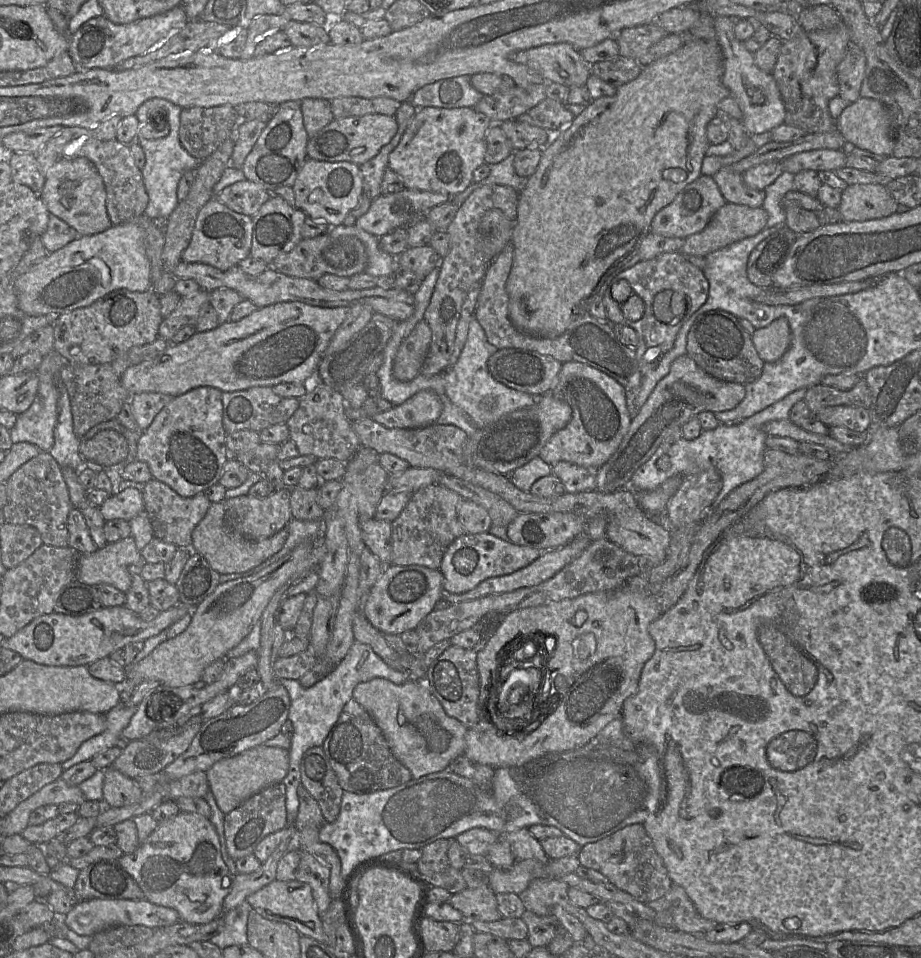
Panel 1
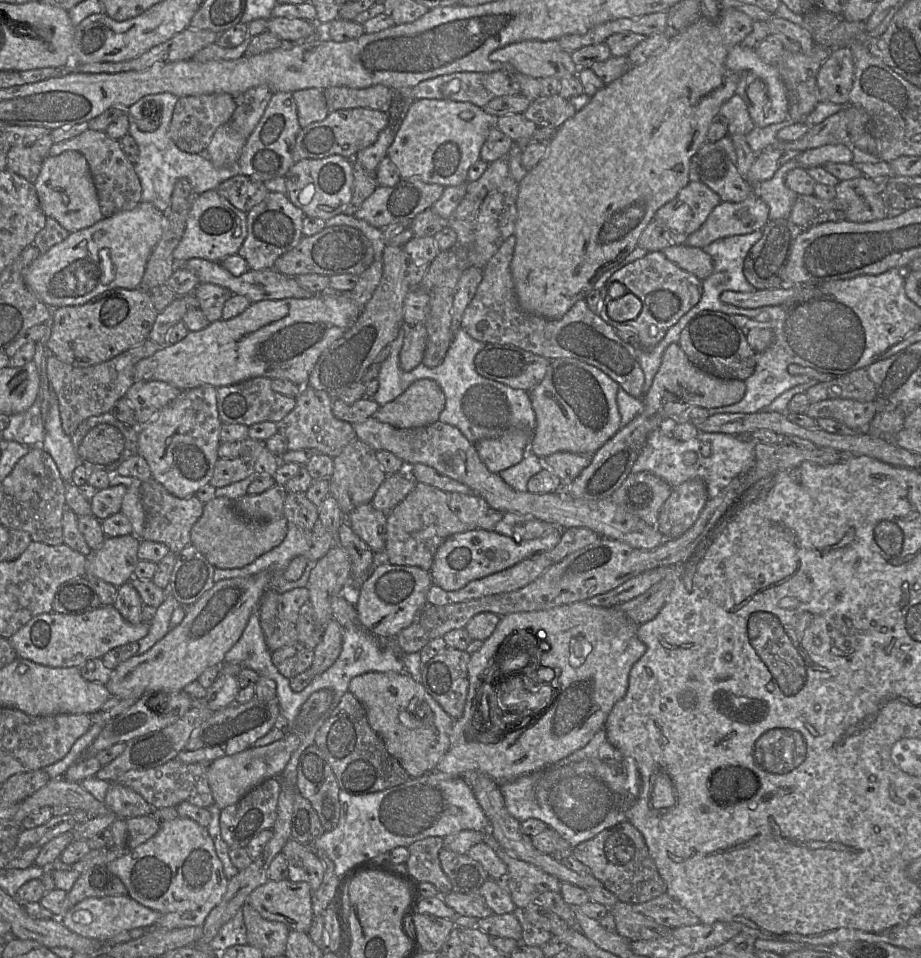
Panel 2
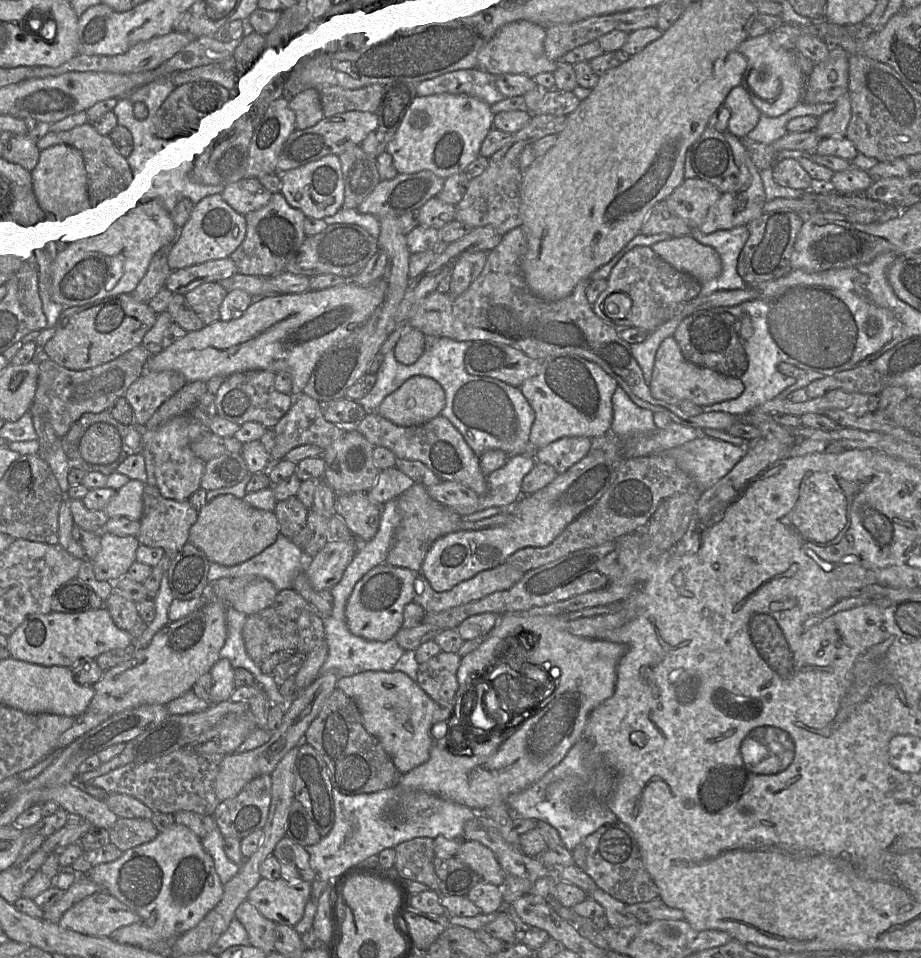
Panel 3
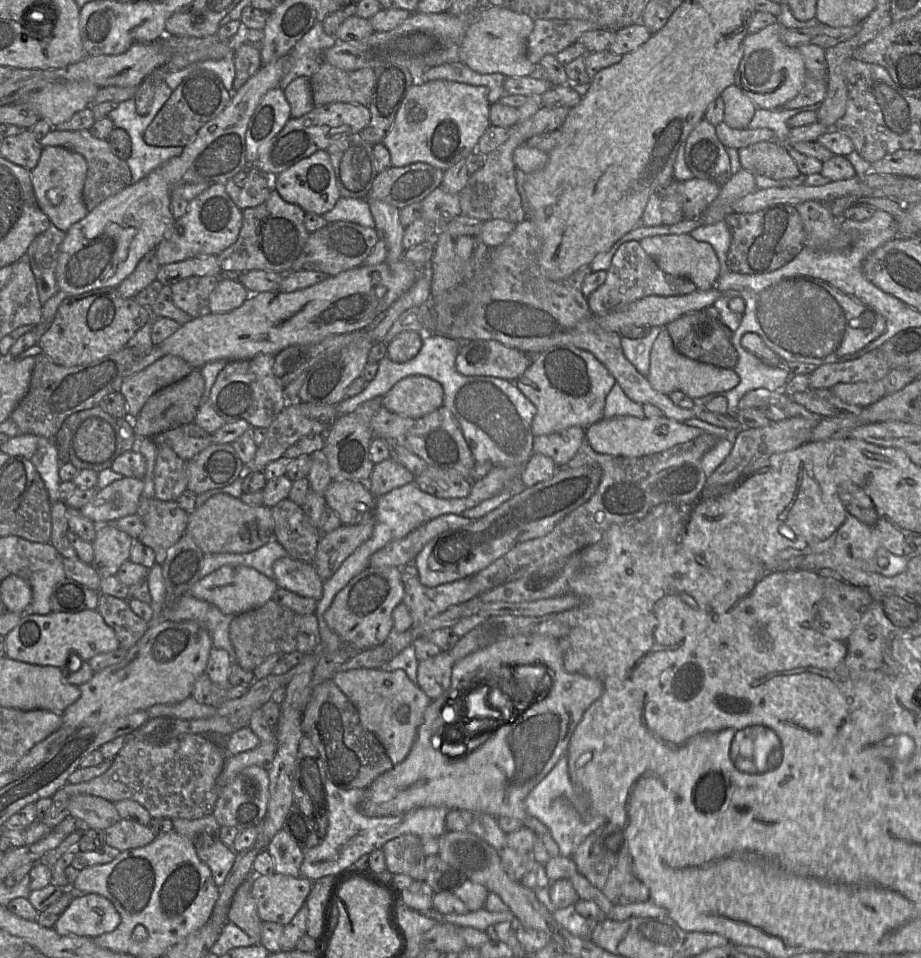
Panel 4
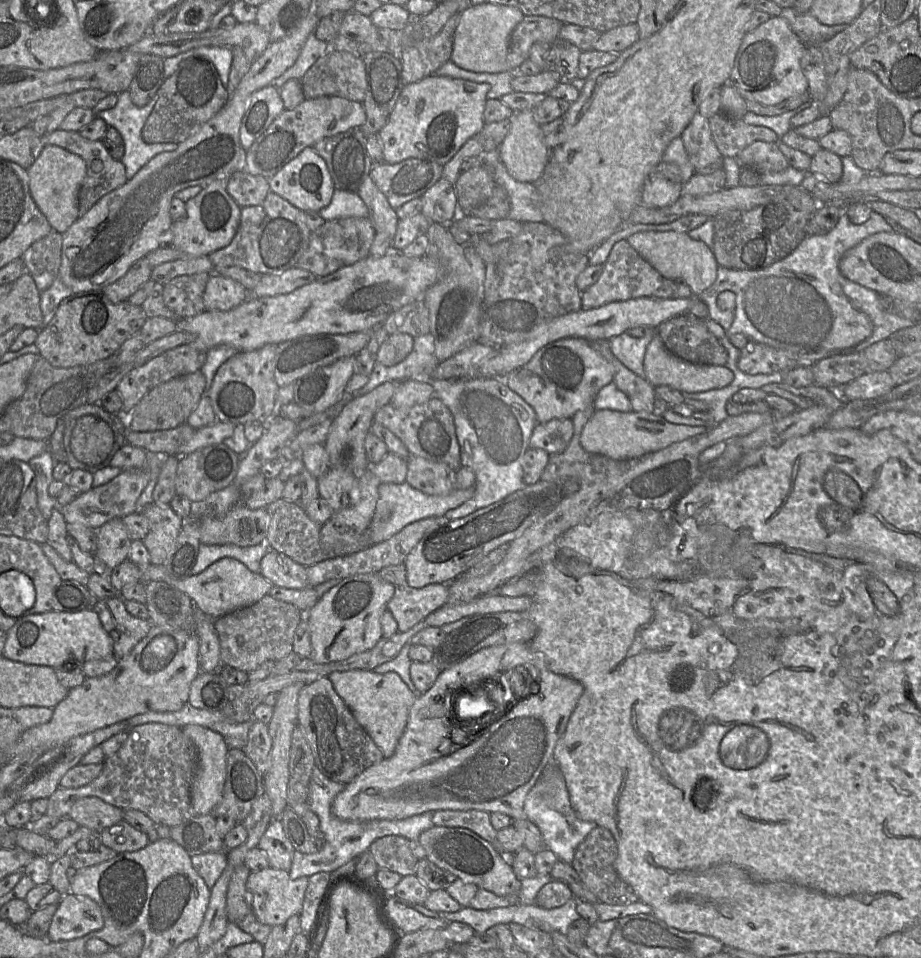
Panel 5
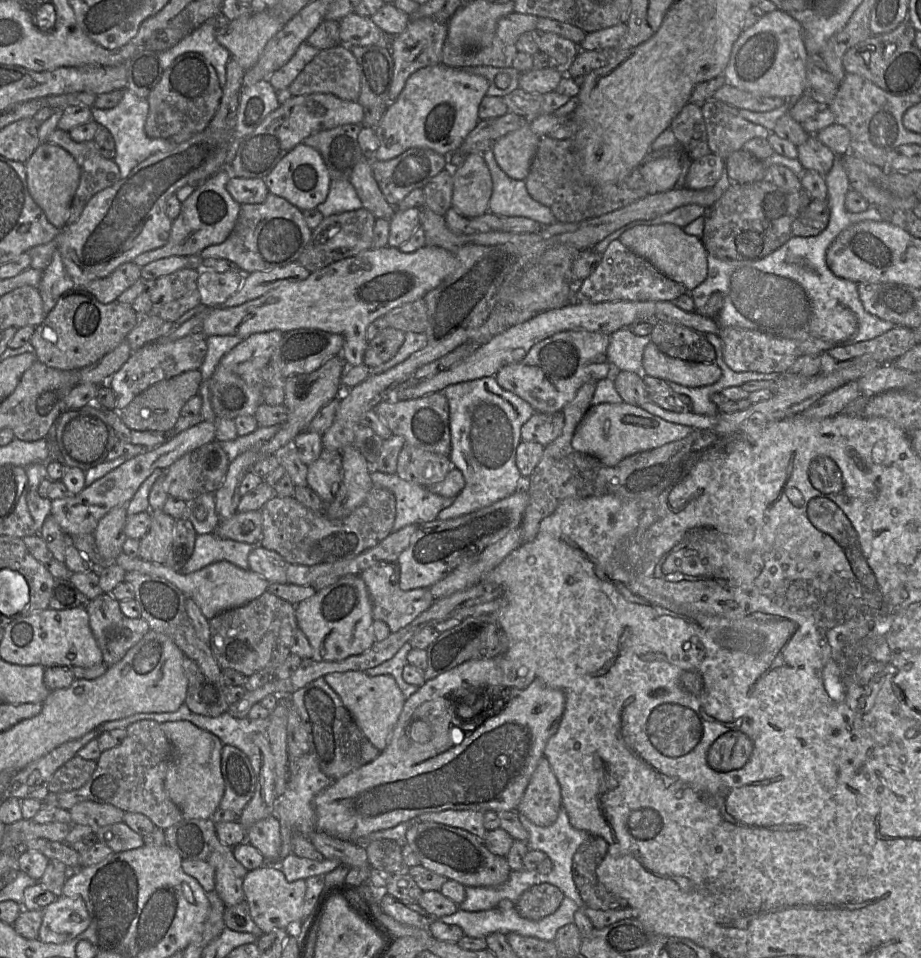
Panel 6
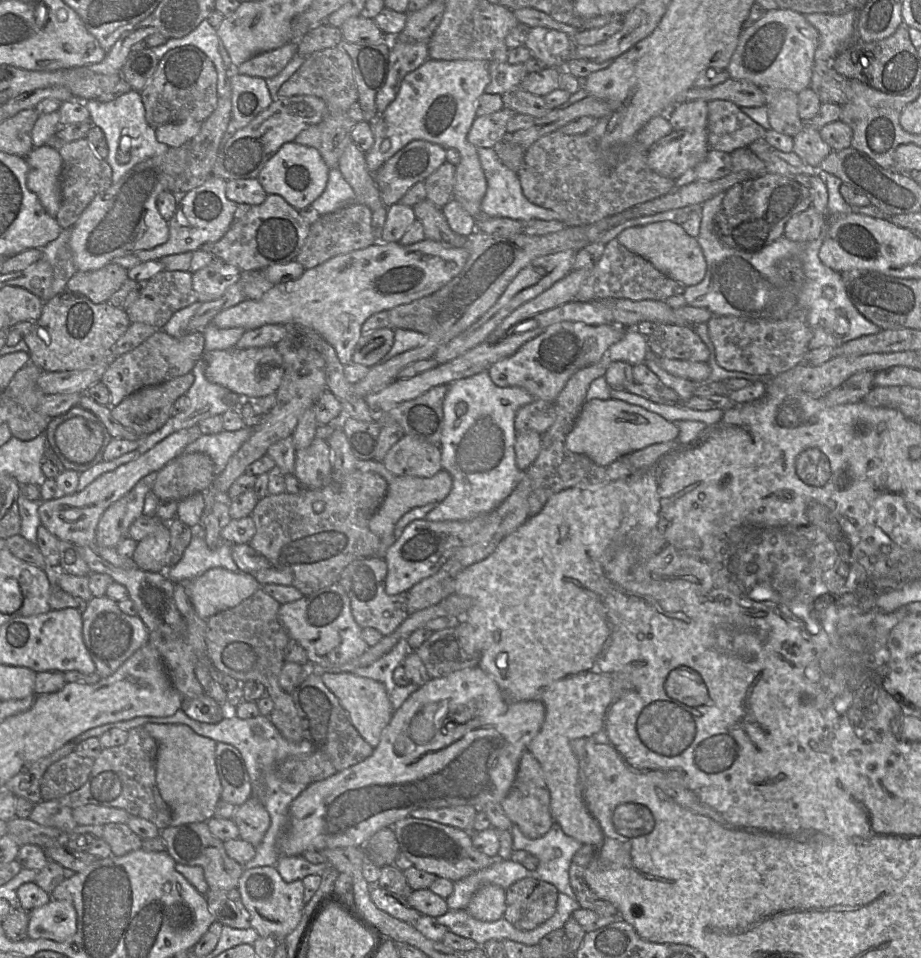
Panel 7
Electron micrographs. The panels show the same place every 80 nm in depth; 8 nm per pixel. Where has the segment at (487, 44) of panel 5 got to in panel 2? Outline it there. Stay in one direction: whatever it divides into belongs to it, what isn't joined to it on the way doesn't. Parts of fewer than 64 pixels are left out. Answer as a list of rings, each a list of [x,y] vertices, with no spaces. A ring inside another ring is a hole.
[[[557,40],[515,42],[493,51],[489,57],[492,61],[510,63],[519,72],[534,78],[552,76],[560,80],[575,74],[578,76],[578,66],[573,62],[571,54],[563,50]]]

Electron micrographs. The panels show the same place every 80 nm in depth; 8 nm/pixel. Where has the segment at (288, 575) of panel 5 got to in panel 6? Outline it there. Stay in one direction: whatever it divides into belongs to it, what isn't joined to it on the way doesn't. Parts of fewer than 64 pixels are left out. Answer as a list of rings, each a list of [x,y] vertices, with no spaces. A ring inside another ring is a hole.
[[[256,545],[248,557],[249,570],[265,578],[270,584],[288,584],[286,571],[289,563],[277,552]]]

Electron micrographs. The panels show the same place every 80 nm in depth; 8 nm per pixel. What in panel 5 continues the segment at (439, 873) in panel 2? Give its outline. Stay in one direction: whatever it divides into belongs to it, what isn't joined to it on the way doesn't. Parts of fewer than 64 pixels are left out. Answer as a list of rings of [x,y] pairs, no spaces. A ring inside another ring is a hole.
[[[389,835],[375,840],[368,851],[379,869],[396,872],[401,876],[415,875],[419,860],[412,853],[410,843],[403,836]]]

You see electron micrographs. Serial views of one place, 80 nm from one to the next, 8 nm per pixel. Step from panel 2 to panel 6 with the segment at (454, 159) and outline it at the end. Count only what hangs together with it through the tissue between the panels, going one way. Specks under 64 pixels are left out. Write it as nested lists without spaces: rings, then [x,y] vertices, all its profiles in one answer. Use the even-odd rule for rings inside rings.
[[[443,63],[414,72],[374,128],[379,145],[373,159],[391,160],[410,148],[428,148],[450,157],[480,120],[478,107],[488,88],[485,77]]]

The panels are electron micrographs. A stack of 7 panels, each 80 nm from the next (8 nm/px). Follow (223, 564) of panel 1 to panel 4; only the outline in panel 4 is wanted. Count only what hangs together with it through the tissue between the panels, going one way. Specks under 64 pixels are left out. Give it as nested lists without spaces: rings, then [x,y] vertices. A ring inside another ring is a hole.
[[[217,494],[190,515],[185,534],[194,540],[204,554],[244,554],[267,544],[273,536],[273,529],[274,522],[270,507],[252,506],[244,503],[240,498]]]

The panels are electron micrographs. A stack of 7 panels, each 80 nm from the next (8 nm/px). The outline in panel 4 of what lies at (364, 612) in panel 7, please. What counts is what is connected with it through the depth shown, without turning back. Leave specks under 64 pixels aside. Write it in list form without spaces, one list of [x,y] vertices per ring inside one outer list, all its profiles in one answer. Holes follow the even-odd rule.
[[[413,563],[400,570],[404,586],[402,604],[409,610],[413,626],[419,626],[449,607],[482,594],[473,585],[471,576],[436,587],[426,587],[420,582]]]

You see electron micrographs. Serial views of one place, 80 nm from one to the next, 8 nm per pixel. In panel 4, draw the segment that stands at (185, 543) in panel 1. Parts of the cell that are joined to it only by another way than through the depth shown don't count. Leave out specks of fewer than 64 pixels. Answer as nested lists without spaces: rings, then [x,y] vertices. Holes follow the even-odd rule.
[[[155,497],[141,498],[137,514],[144,522],[144,530],[138,540],[154,550],[155,563],[162,566],[169,550],[185,534],[190,515],[176,501],[162,501]]]

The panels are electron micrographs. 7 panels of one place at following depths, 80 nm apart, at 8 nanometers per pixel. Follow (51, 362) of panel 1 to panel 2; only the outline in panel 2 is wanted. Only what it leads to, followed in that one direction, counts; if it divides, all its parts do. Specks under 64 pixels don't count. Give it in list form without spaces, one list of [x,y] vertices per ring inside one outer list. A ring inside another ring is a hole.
[[[38,399],[23,413],[10,416],[9,425],[2,431],[3,441],[15,441],[28,447],[40,447],[45,438],[41,403]]]

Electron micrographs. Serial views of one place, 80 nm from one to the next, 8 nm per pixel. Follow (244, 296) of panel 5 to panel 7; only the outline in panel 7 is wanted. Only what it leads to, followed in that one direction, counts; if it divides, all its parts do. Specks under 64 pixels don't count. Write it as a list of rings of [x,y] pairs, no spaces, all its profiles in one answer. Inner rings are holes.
[[[211,264],[192,273],[193,289],[200,303],[220,298],[228,287],[237,284],[241,271],[234,265]]]

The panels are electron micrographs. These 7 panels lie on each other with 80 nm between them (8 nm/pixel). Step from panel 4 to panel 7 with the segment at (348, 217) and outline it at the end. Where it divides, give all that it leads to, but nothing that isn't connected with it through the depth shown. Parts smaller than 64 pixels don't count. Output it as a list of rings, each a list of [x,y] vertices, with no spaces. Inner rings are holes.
[[[338,168],[329,169],[329,177],[323,193],[312,202],[311,206],[322,215],[338,211],[356,202],[356,195],[351,185],[345,180]]]

